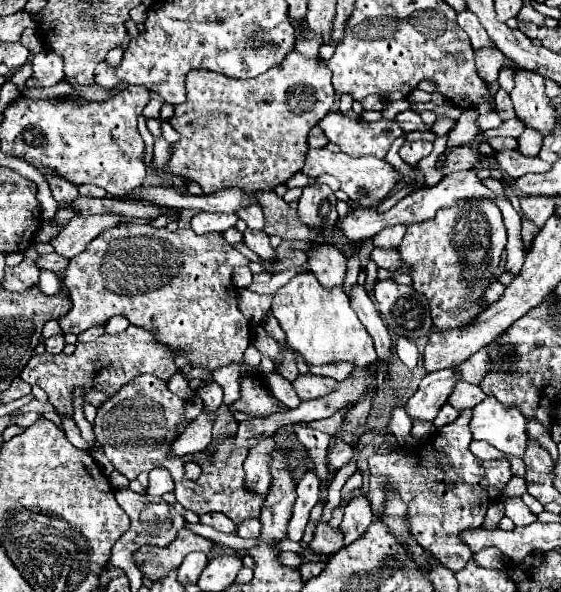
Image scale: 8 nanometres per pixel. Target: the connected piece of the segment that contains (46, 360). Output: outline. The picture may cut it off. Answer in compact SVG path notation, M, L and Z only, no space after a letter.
M129 326L121 334L103 334L95 342L77 342L77 350L67 356L67 354L33 354L33 358L27 362L23 372L19 374L21 380L25 380L31 386L39 386L49 394L49 402L53 404L55 412L59 416L73 416L73 392L75 388L85 390L85 402L93 404L99 408L109 396L117 394L121 386L129 384L133 378L139 374L153 374L159 376L161 380L169 382L173 374L177 374L179 368L173 364L173 350L169 346L161 346L149 334L147 330Z

